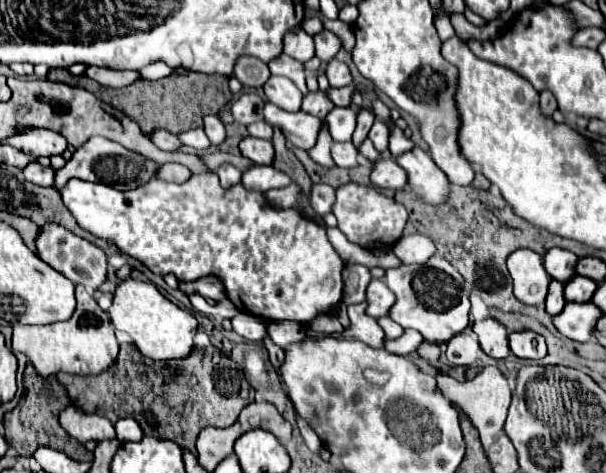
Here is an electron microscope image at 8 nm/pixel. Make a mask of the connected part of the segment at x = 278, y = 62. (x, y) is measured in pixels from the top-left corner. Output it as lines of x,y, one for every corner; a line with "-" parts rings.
287,54
283,56
277,56
275,60
269,62
269,70
271,74
277,74
277,76
285,76
289,80
295,82
295,86
307,94
307,86
305,86
305,74
303,74
303,64
299,64
297,60
291,60

